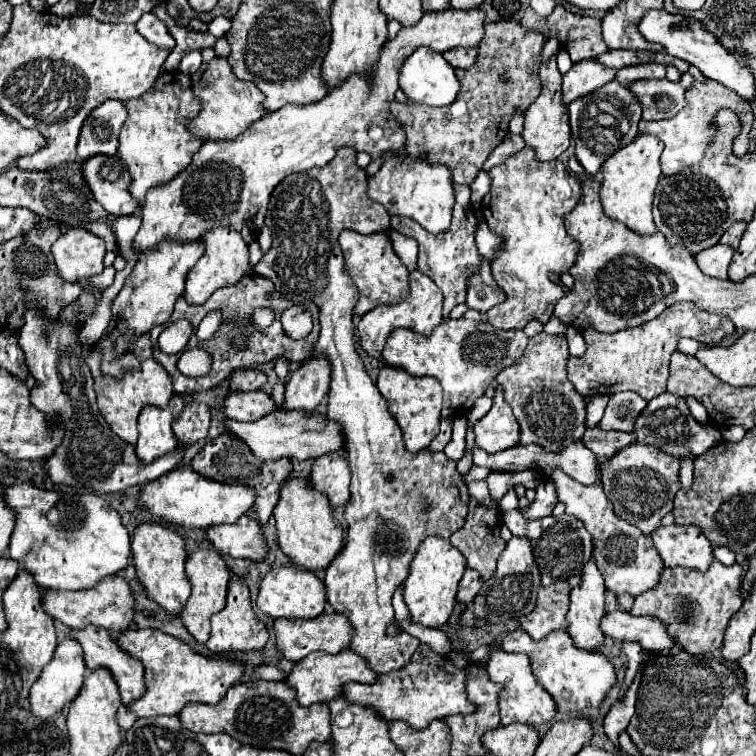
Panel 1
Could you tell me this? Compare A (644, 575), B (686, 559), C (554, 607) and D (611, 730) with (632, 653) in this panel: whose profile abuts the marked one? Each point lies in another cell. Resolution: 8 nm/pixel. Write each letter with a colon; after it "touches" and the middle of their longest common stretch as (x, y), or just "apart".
A: apart
B: apart
C: apart
D: touches (628, 687)

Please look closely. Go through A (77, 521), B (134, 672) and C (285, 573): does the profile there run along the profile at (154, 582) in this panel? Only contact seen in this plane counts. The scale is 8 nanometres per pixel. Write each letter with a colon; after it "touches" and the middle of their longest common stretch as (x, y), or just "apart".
A: touches (130, 549)
B: apart
C: apart

